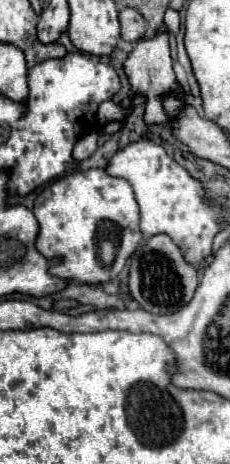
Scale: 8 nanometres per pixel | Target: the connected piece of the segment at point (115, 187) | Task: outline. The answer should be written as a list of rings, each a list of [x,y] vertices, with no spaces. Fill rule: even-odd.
[[[103,168],[73,172],[51,182],[35,198],[33,214],[41,228],[39,238],[37,238],[37,250],[47,258],[55,258],[55,256],[63,258],[63,262],[53,266],[51,272],[65,280],[77,280],[83,284],[103,284],[115,278],[123,270],[127,258],[135,252],[141,240],[139,208],[137,208],[137,200],[133,196],[129,182],[109,176]],[[101,220],[115,220],[115,224],[121,228],[119,248],[117,248],[113,264],[109,266],[103,266],[101,256],[99,256],[99,246],[97,246],[99,244],[97,224]]]

